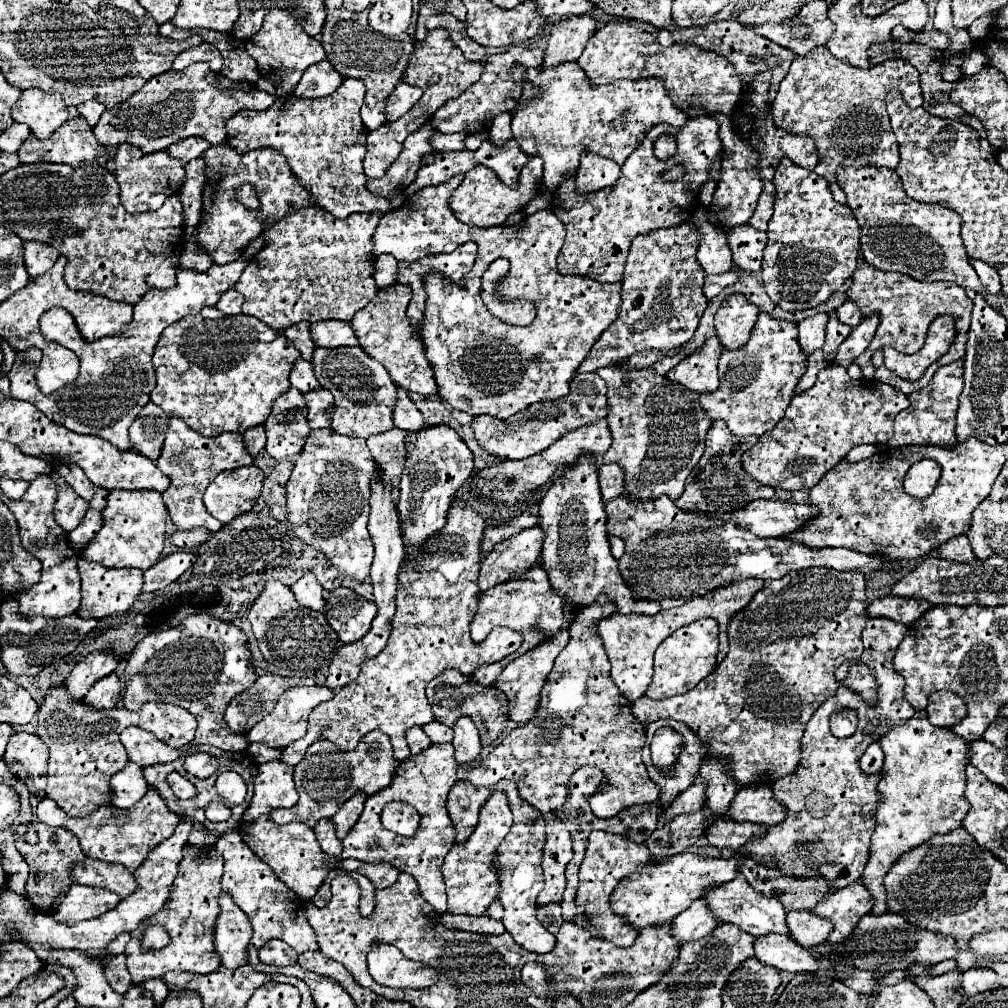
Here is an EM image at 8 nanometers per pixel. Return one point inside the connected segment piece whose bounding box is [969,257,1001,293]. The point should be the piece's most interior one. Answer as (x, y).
(989, 277)

